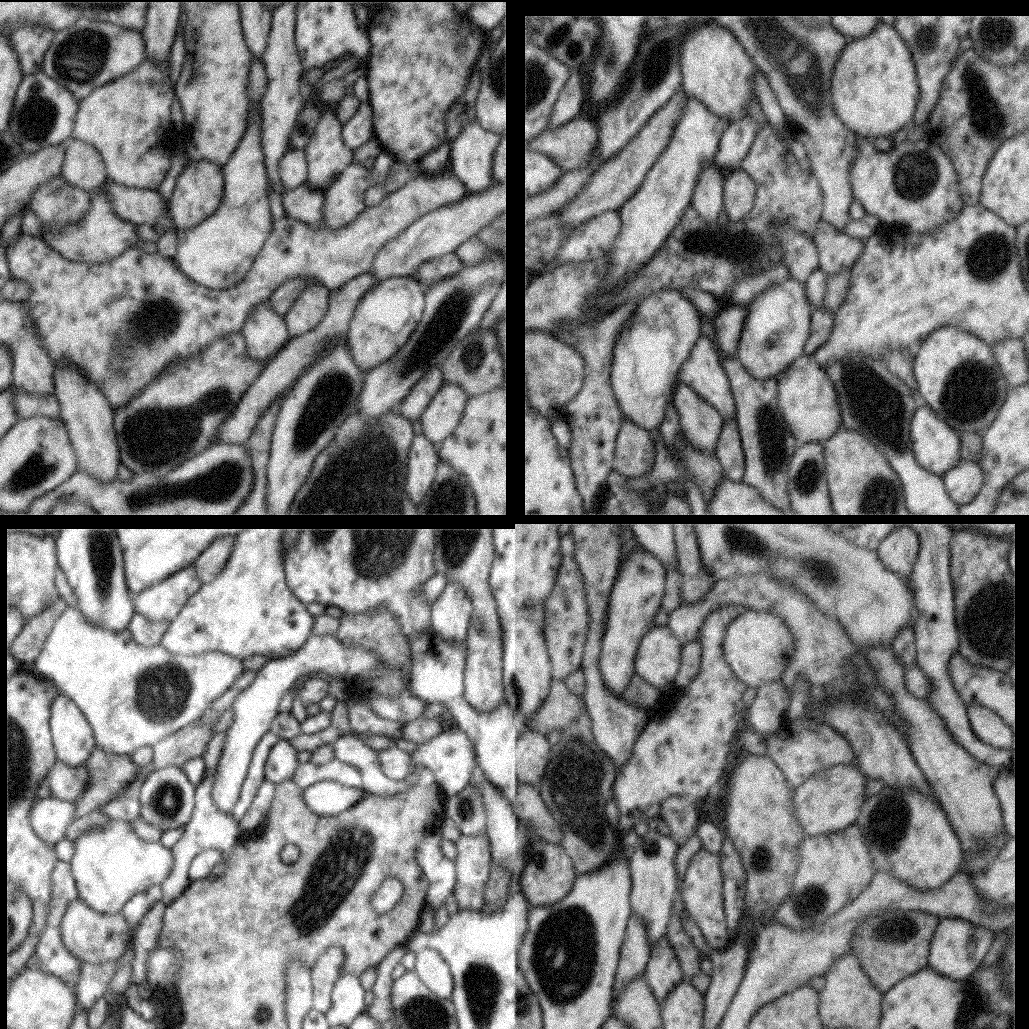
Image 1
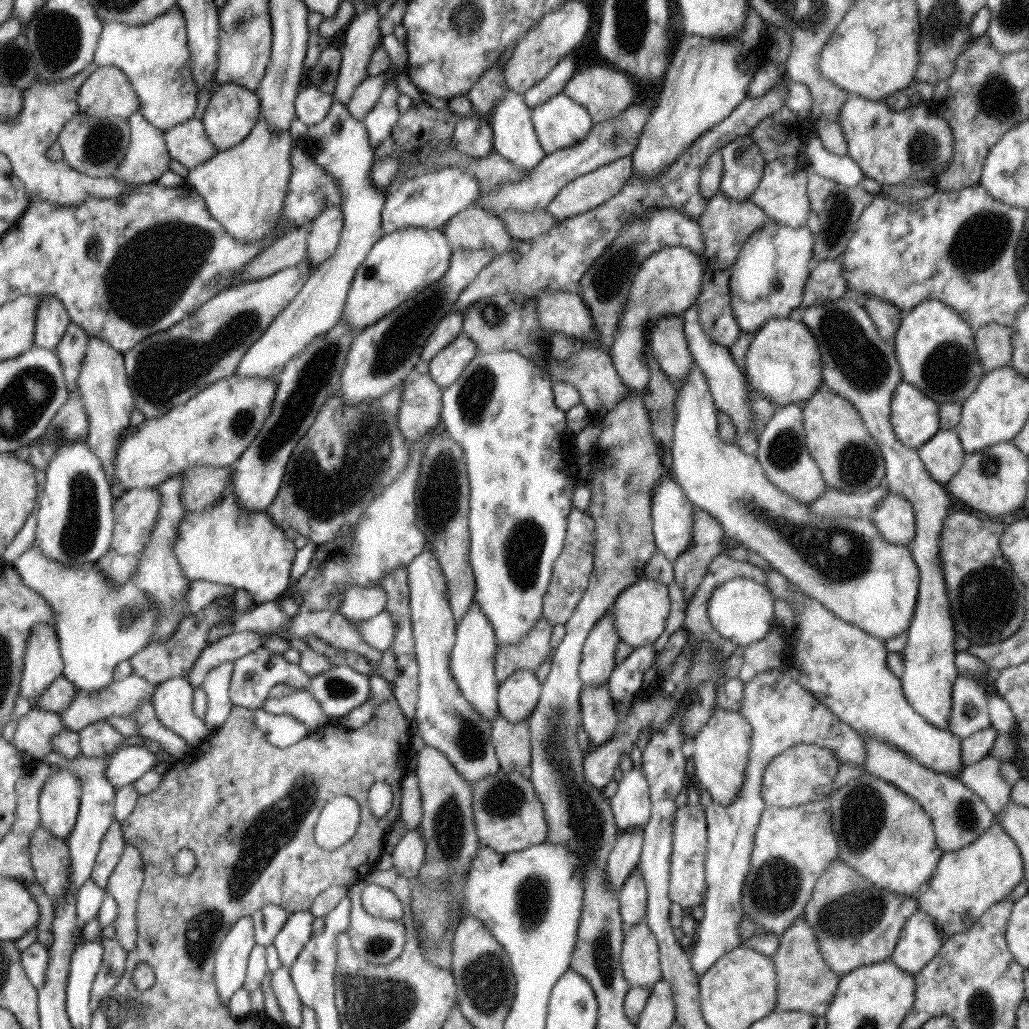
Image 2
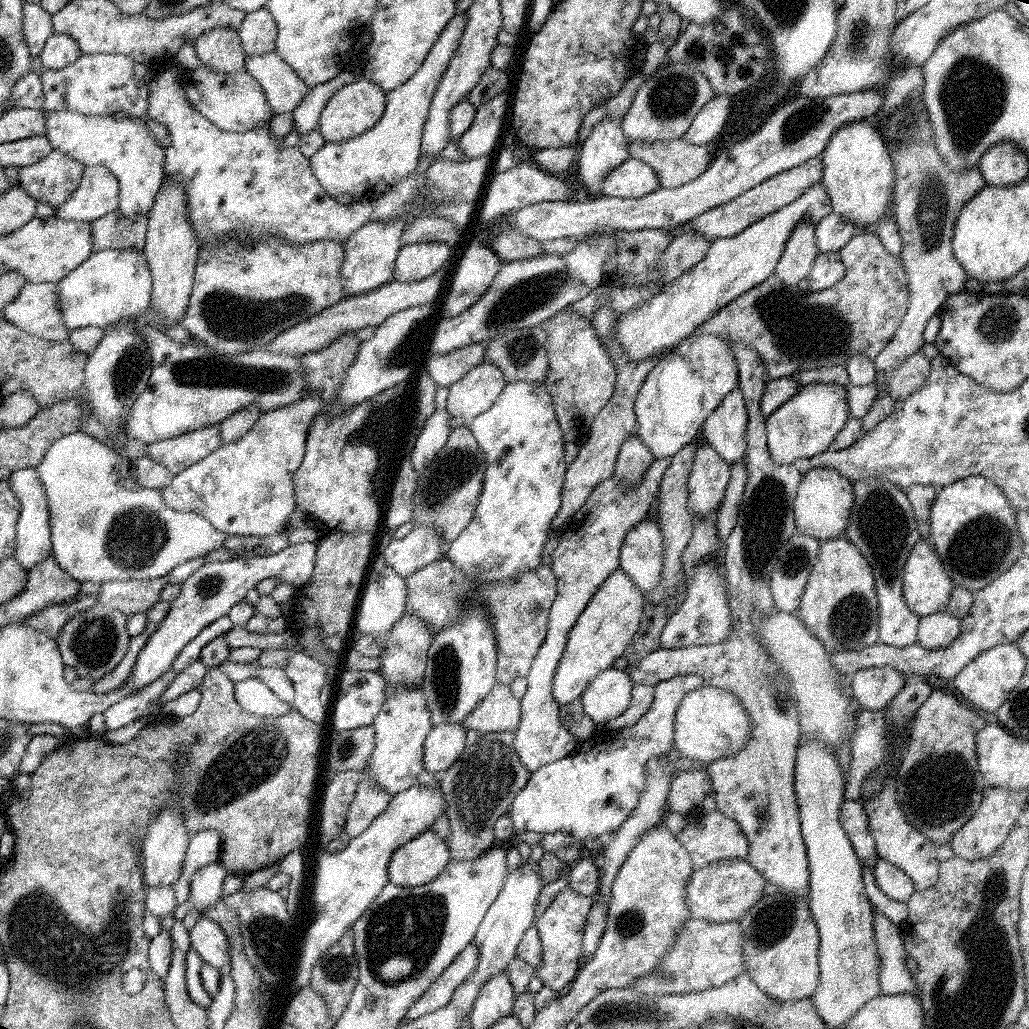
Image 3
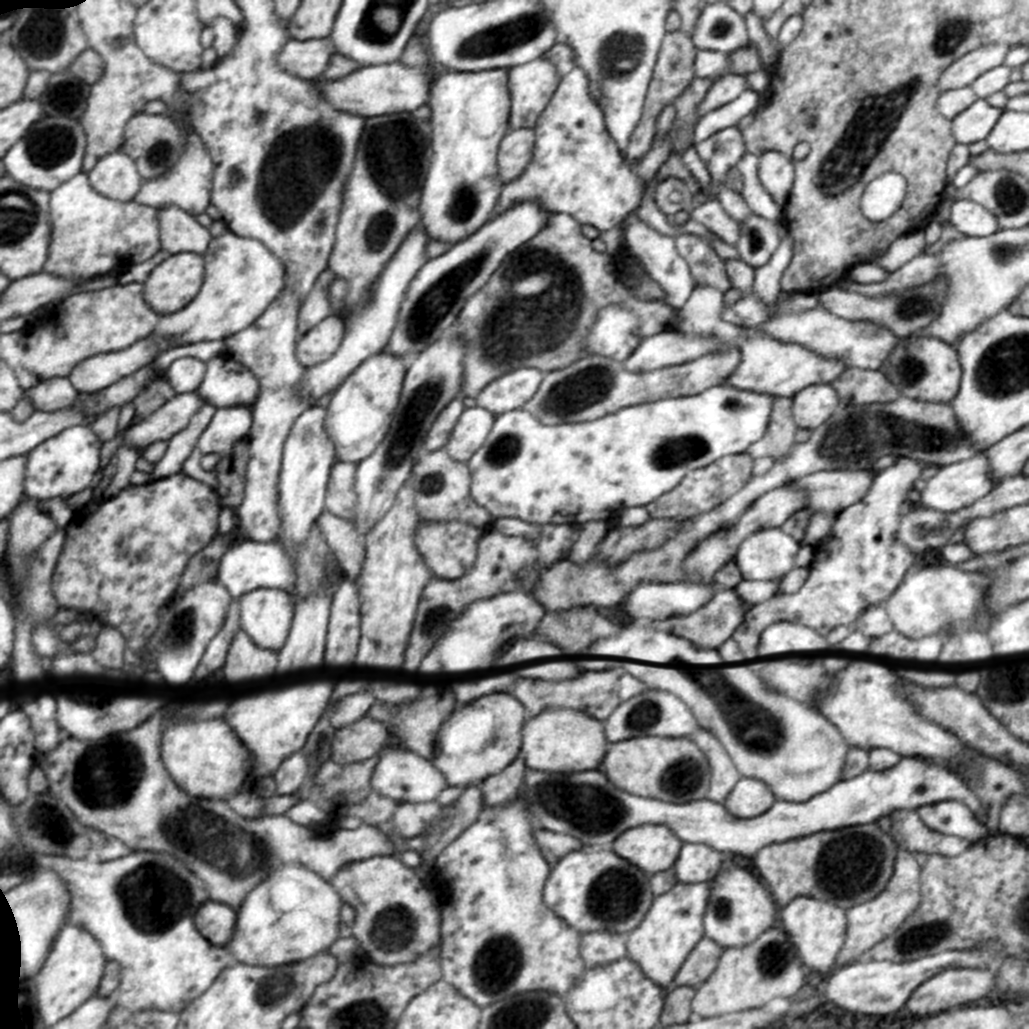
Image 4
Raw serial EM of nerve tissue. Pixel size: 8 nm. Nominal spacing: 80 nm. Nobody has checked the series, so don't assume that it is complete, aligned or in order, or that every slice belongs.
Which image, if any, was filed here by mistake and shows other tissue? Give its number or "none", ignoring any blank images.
none

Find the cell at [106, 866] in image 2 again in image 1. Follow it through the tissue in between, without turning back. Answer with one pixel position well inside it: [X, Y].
[148, 933]

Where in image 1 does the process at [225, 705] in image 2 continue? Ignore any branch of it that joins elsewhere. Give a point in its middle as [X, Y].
[256, 776]

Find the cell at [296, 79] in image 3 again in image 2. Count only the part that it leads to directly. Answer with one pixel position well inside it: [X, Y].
[188, 143]

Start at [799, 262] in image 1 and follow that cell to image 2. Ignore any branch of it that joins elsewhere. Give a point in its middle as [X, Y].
[783, 195]

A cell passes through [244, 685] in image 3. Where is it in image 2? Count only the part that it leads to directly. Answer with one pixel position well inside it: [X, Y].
[284, 731]

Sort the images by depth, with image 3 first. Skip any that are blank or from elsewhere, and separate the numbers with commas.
3, 1, 4, 2

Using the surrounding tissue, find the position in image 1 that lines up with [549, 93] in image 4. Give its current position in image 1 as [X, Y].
[172, 617]

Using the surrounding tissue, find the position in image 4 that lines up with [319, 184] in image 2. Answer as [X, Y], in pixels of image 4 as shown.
[262, 354]

